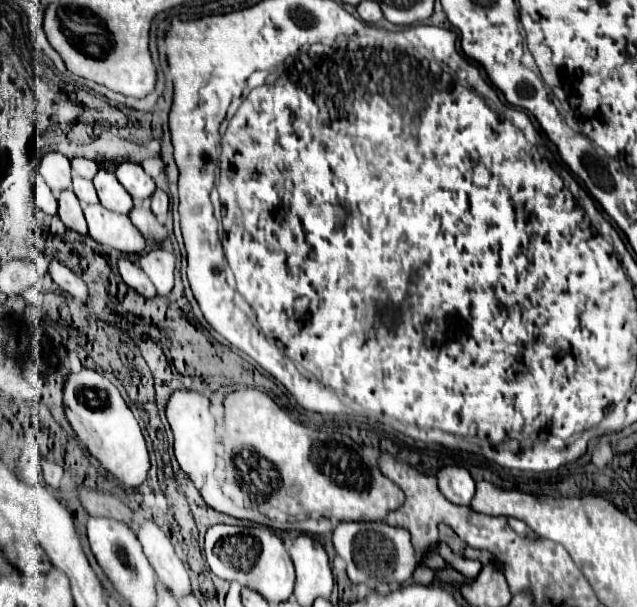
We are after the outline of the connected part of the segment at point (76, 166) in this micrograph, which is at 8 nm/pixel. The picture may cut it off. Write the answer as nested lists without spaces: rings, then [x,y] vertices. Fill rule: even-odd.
[[[94,160],[71,161],[71,178],[87,179],[93,182],[93,178],[99,171],[99,164]]]

